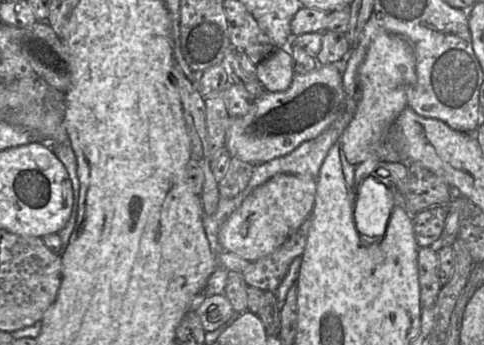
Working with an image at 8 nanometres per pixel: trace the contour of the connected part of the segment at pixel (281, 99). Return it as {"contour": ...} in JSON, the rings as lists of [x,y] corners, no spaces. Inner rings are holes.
{"contour":[[[346,59],[321,65],[306,74],[294,74],[287,90],[264,91],[253,100],[249,112],[229,119],[225,149],[231,157],[257,165],[284,156],[302,143],[318,137],[333,124],[345,109],[342,74]]]}

